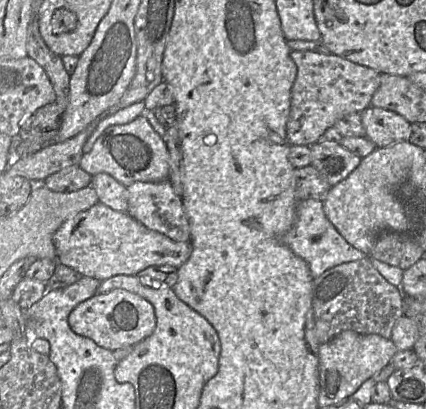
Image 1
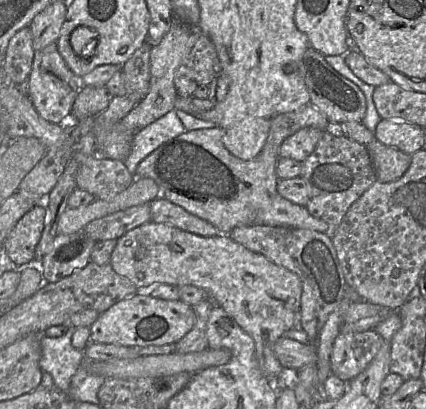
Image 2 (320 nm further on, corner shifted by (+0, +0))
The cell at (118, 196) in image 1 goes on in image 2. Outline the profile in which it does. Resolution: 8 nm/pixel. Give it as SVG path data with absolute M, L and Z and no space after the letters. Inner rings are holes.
M157 197L149 202L149 206L152 222L165 223L200 236L220 234L219 230L208 221L164 198Z

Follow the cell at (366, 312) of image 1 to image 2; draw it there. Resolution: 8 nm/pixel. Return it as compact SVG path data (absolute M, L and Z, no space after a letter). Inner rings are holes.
M375 329L358 333L340 332L333 342L330 353L331 372L345 382L351 381L368 367L384 342L383 337Z

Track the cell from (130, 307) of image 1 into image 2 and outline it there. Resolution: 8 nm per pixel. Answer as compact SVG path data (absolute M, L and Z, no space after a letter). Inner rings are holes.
M146 292L123 299L112 305L90 325L90 341L128 347L175 344L194 326L193 308L181 300L163 300Z

